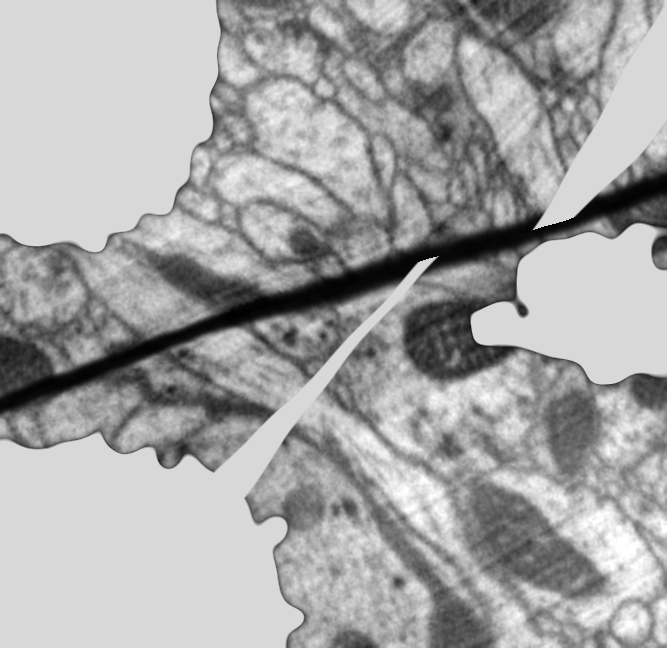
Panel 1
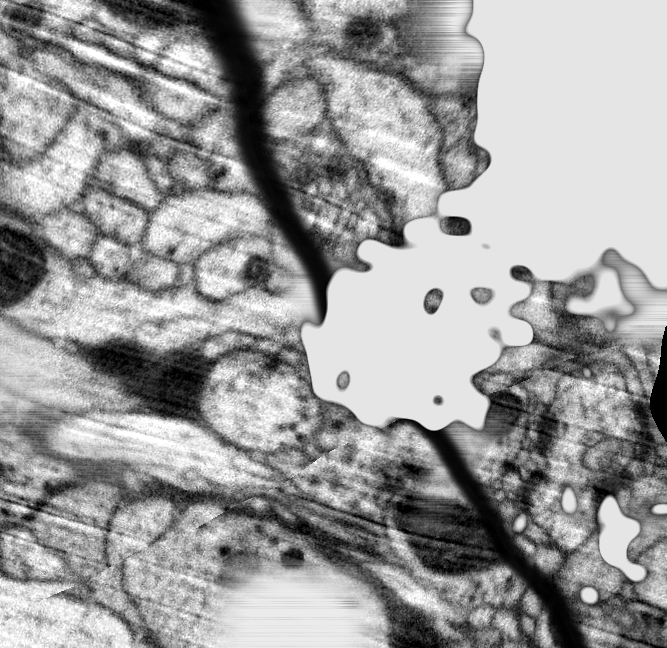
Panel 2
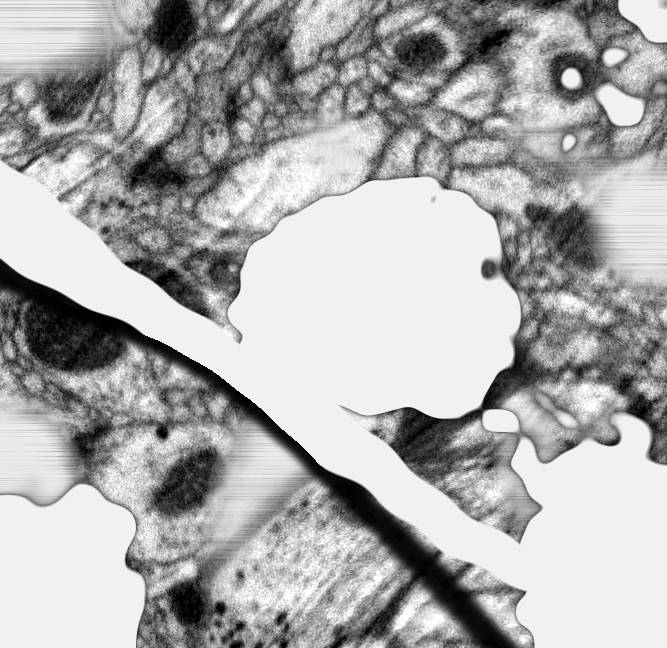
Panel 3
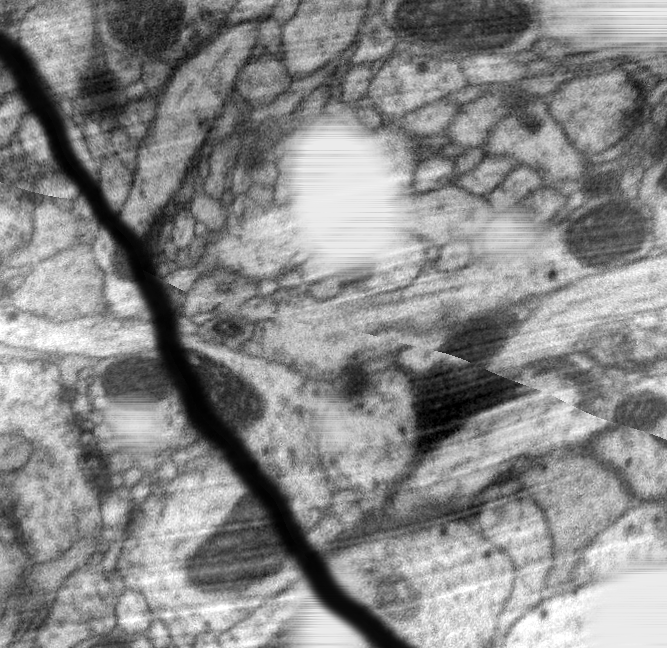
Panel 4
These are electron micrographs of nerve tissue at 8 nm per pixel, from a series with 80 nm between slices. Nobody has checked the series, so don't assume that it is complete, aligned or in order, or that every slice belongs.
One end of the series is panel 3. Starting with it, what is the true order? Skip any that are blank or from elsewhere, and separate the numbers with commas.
3, 4, 2, 1

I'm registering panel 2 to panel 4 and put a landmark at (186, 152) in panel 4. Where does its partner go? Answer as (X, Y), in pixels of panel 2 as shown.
(377, 152)

